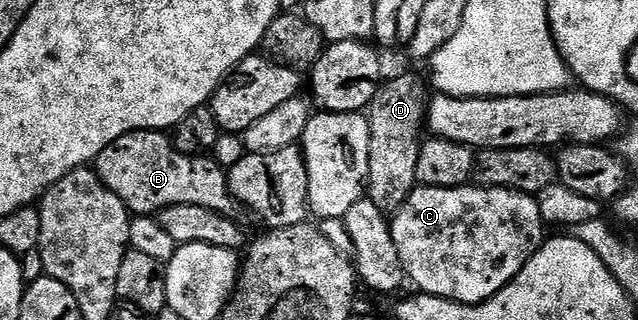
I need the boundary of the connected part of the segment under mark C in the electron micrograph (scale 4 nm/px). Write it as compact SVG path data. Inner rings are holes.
M426 184L413 189L413 192L400 208L396 209L392 217L393 241L401 254L401 263L410 281L418 284L422 293L430 296L444 296L446 300L456 300L458 304L481 304L484 300L490 300L496 292L502 292L523 270L523 266L537 253L538 248L547 239L547 223L541 214L540 203L530 193L519 192L512 188L491 188L488 186L462 186L459 188L440 188Z

